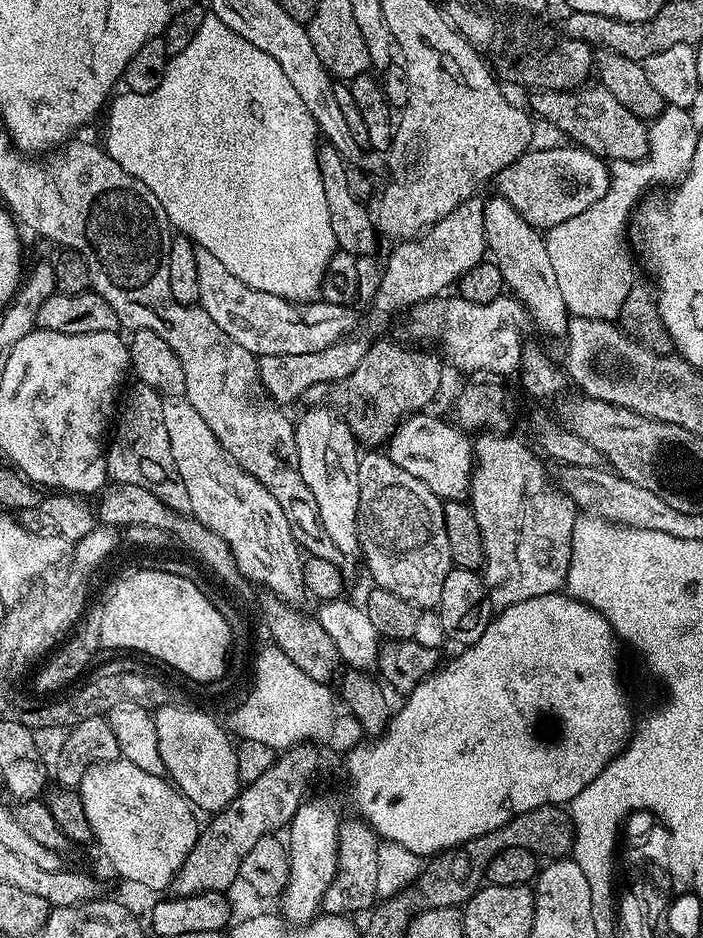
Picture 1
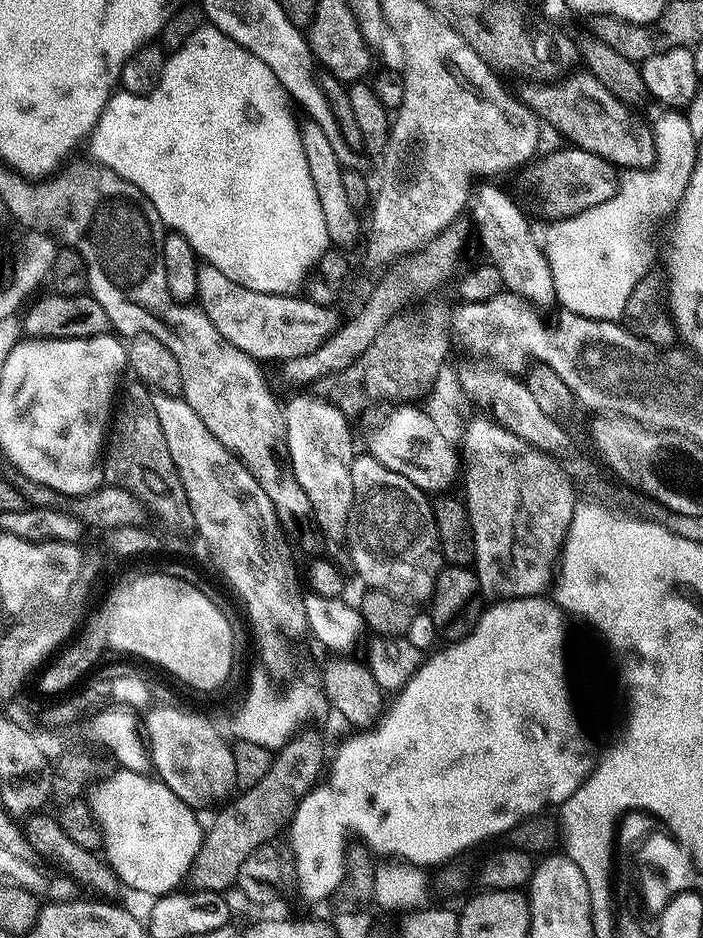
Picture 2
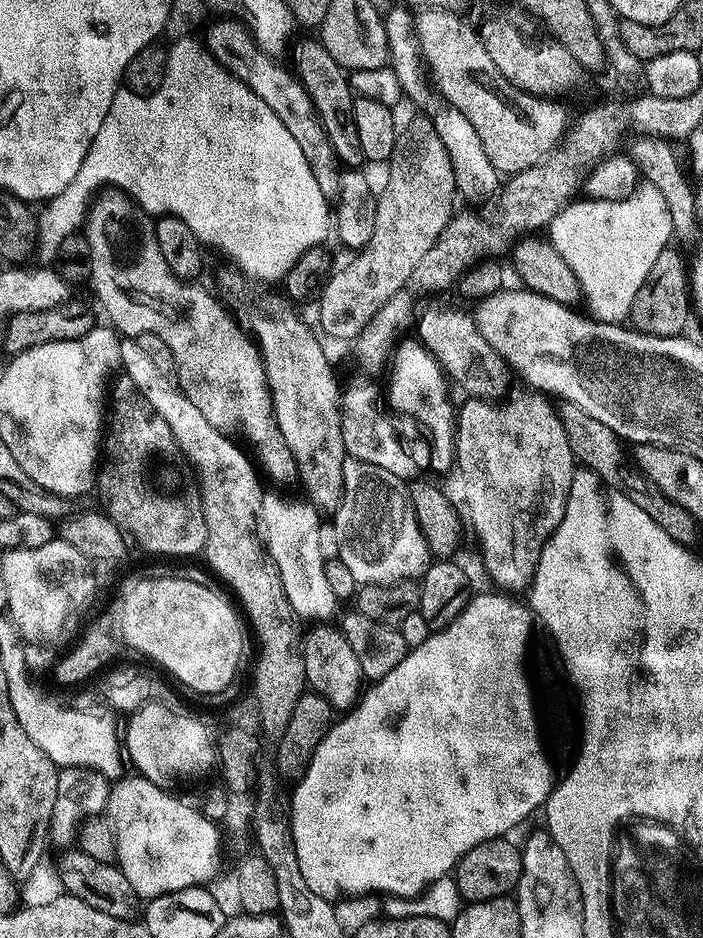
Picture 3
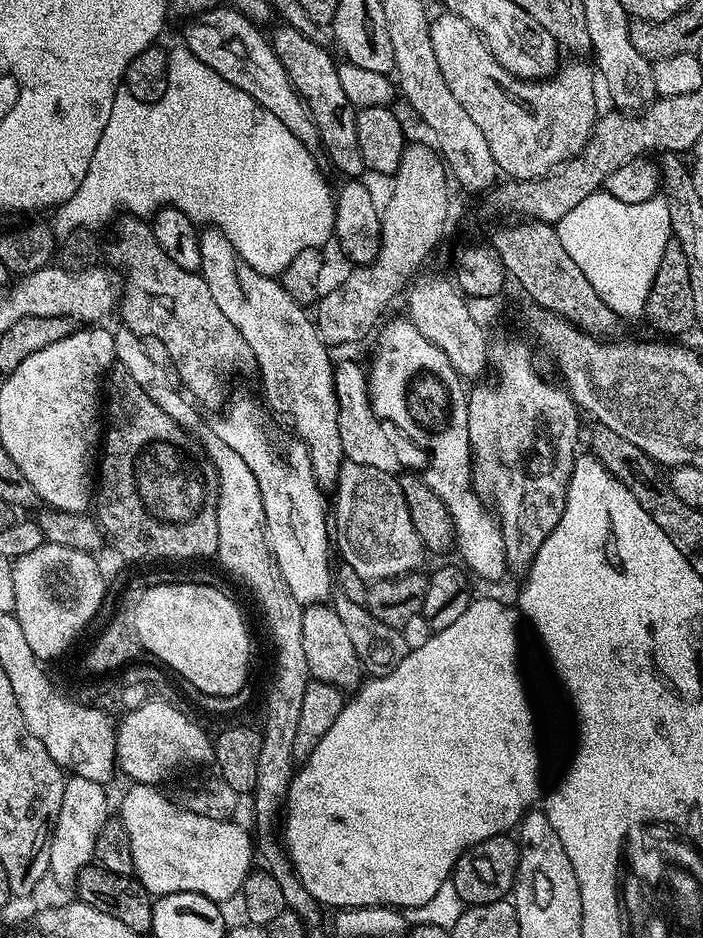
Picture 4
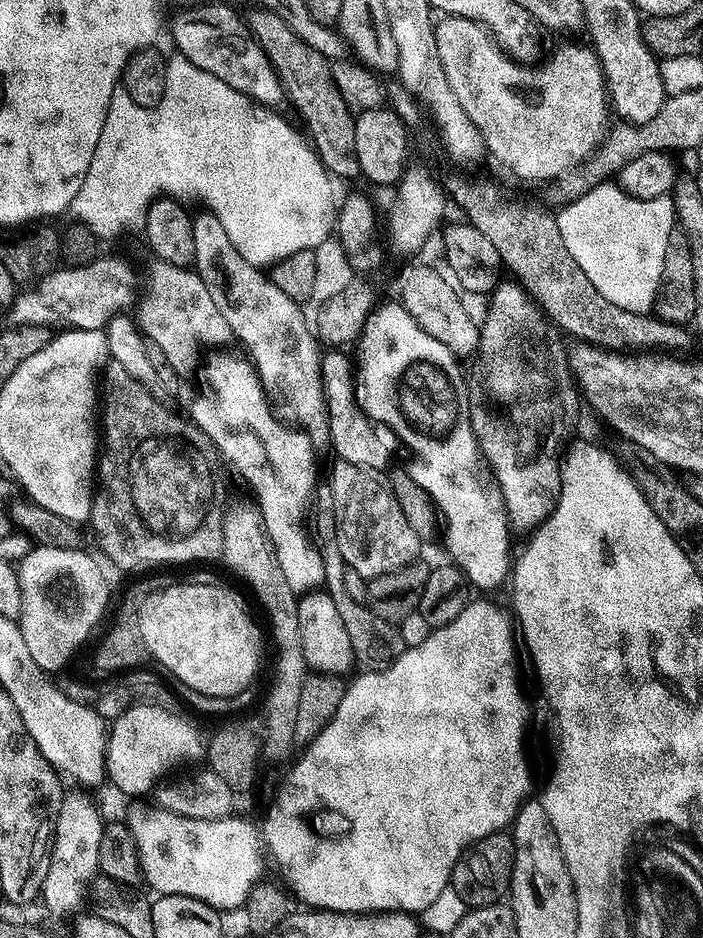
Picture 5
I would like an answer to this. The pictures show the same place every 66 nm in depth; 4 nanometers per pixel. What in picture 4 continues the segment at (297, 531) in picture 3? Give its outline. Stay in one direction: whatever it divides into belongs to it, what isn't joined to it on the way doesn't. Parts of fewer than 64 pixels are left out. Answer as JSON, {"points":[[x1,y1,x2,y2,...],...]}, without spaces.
{"points":[[238,400,229,408,228,413,217,422,214,434,226,446,230,446,230,450,236,452,236,457,248,467,250,474,254,474,254,478,258,482,262,494,264,530,268,533,268,546,272,550,273,558,276,559,278,570,282,570,282,578,286,578,286,586,290,586,290,594,294,594,294,598,301,606,327,601,327,596,331,597,334,592,334,572,331,567,328,569,330,530,329,527,327,530,324,526,324,504,320,501,322,492,316,487,313,480,310,458,303,444,293,443,293,448,288,452,287,464,272,449,267,434,252,417,252,406,246,400]]}

